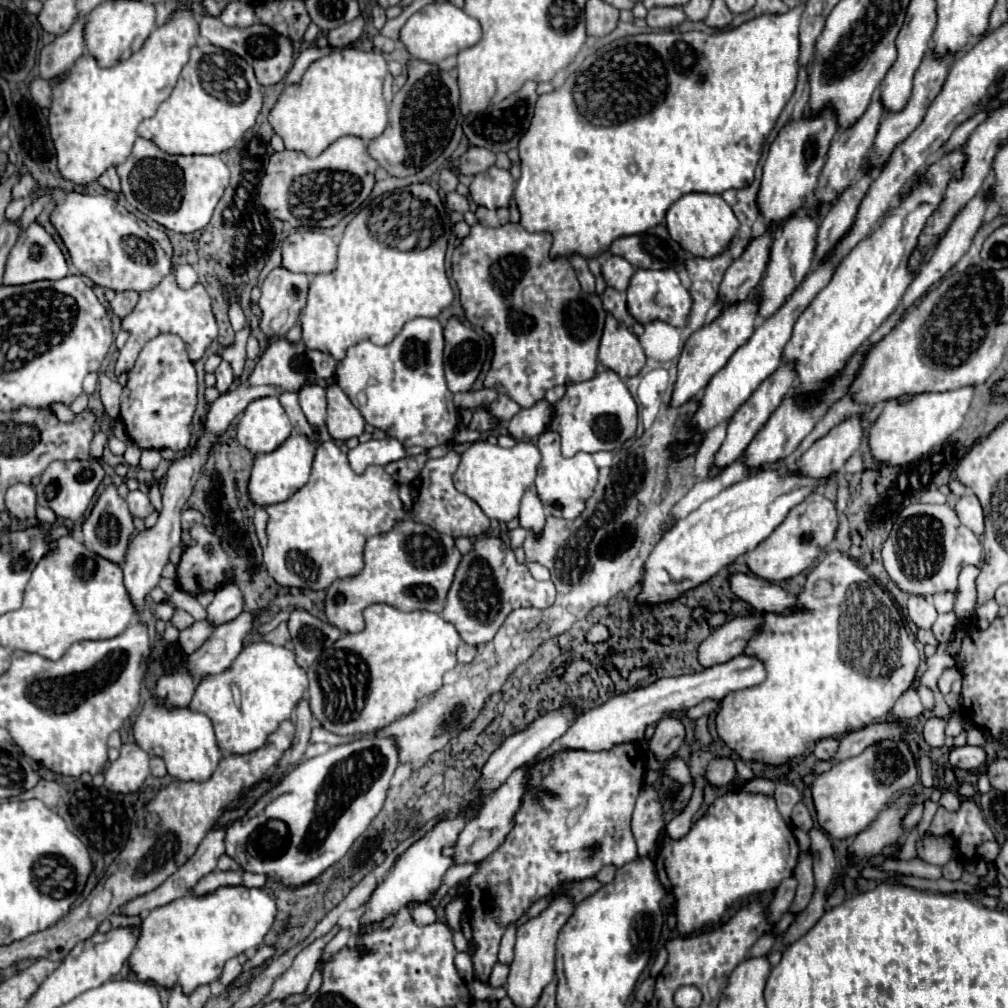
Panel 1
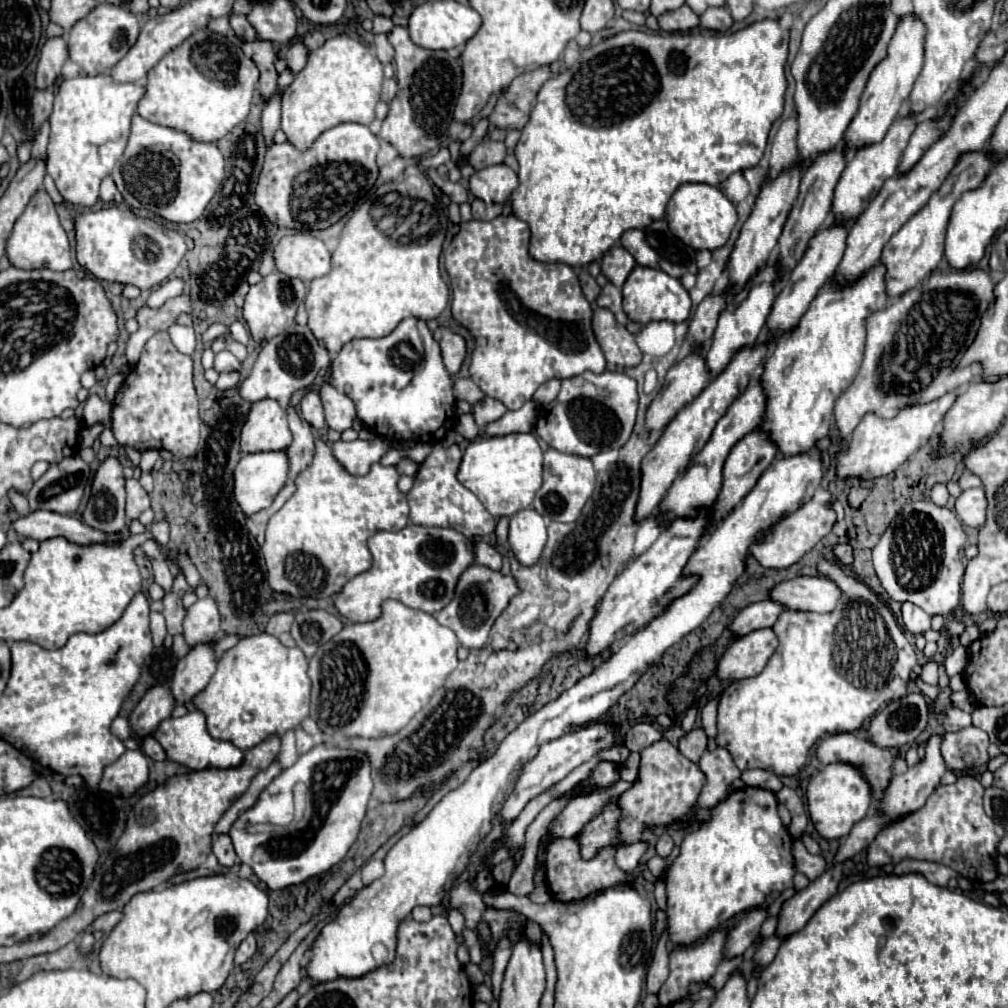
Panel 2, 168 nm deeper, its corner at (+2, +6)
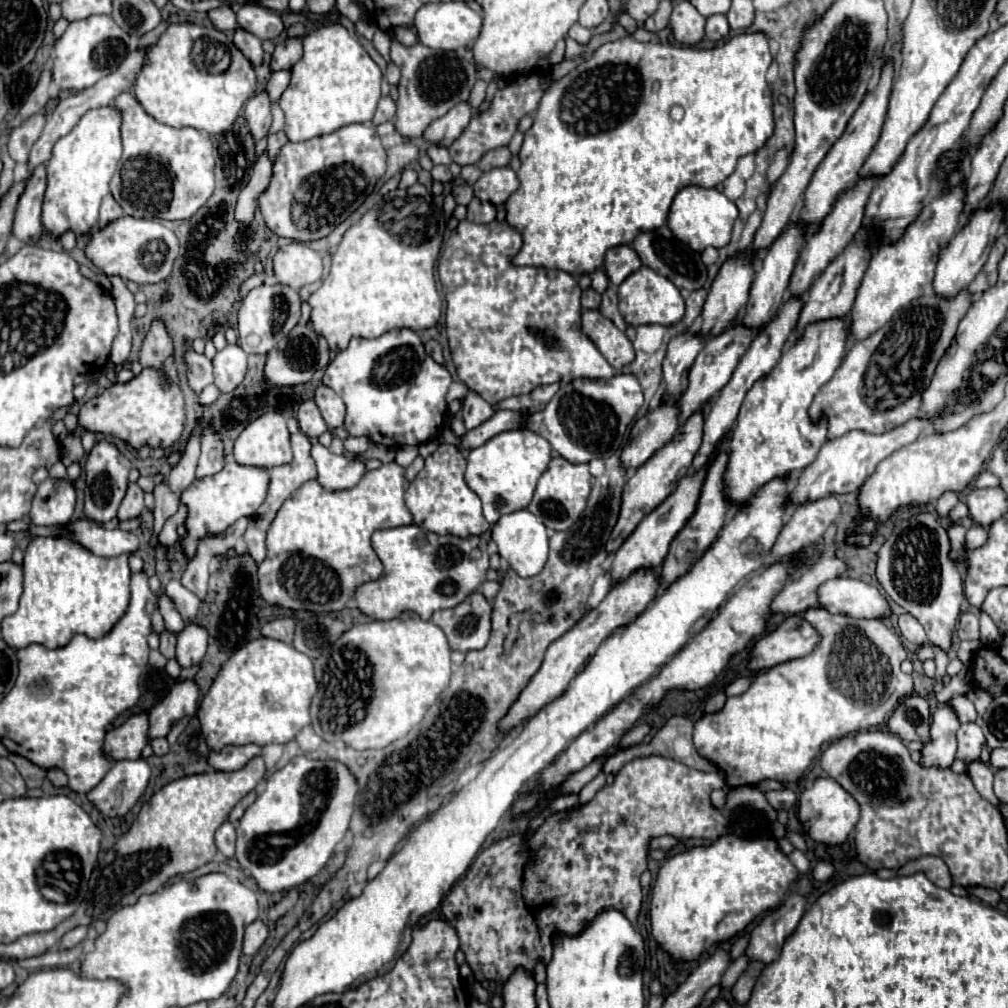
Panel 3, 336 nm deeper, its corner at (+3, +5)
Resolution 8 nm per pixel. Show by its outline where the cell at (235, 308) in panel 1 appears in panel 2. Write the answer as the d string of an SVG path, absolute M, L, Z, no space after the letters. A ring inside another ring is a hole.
M240 320L232 322L230 332L232 332L232 338L234 338L234 340L238 340L238 342L240 342L240 344L244 344L244 346L248 344L250 334L248 334L248 328L246 328L246 324L244 324L244 322L240 322Z

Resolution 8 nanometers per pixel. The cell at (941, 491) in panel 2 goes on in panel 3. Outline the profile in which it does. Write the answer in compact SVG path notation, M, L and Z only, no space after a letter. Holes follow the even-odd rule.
M945 493L941 499L937 499L935 503L935 509L937 509L937 515L939 517L949 517L949 511L957 505L957 495L955 493Z

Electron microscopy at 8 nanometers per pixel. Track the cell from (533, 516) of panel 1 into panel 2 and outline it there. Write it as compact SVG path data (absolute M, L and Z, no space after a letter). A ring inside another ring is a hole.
M520 510L512 516L510 520L510 532L508 532L508 542L524 566L536 564L540 558L544 544L546 544L546 522L544 518L532 510Z

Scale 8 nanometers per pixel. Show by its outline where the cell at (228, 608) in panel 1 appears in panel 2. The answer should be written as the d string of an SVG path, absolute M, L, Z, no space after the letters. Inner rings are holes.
M206 596L188 608L188 614L184 618L184 638L188 646L194 646L198 642L210 642L218 630L220 614L214 598Z

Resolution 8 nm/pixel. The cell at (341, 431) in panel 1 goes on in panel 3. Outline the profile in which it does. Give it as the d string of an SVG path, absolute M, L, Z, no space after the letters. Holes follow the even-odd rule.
M319 385L315 389L315 403L317 403L327 427L341 427L343 425L345 403L333 389L329 389L327 385Z

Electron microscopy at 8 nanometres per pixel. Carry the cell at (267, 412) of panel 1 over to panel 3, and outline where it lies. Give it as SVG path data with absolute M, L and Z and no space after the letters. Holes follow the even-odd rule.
M268 411L241 431L233 447L233 459L241 465L273 469L293 459L289 430L279 411Z

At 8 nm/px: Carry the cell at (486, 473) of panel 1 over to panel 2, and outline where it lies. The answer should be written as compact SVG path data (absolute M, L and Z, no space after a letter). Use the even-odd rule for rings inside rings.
M506 434L472 440L464 450L458 480L480 498L492 516L512 516L518 510L530 508L542 484L542 448L534 434Z

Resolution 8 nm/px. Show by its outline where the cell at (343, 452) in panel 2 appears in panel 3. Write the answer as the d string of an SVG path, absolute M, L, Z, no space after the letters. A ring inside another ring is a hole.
M321 443L311 447L311 455L317 465L317 481L327 491L343 491L355 487L365 475L365 463L361 459L347 459L343 455L333 455Z

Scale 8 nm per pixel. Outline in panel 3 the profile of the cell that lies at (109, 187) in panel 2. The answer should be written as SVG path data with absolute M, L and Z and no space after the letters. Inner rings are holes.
M107 195L105 199L103 199L103 205L101 205L101 215L99 215L99 227L105 227L105 225L109 225L109 223L113 223L113 221L117 221L119 217L123 217L123 213L121 213L121 207L119 207L119 203L111 197L111 195Z

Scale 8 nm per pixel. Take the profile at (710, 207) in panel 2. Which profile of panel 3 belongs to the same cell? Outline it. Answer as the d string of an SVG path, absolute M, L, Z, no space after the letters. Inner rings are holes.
M689 185L675 195L667 225L673 231L673 235L677 235L677 239L693 247L693 251L703 251L705 247L721 249L731 239L731 229L733 229L737 215L739 215L737 205L731 199L727 199L723 193L719 193L717 189Z

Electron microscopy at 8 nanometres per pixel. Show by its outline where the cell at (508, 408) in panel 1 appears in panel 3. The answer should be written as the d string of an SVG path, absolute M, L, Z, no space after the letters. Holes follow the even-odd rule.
M469 391L463 399L463 421L467 429L475 429L477 425L481 425L483 421L487 421L493 415L493 407L489 403L485 403L485 399L481 399L477 393Z

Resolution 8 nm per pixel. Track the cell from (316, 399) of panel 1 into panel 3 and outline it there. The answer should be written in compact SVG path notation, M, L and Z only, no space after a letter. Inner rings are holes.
M305 401L301 407L299 407L299 413L297 413L297 421L299 421L299 427L301 431L309 437L309 435L321 435L327 431L327 423L325 419L321 417L321 411L317 407L315 401Z

